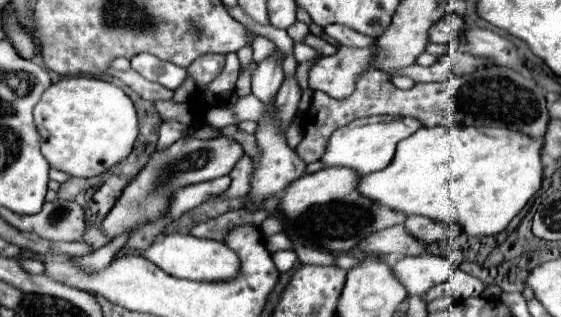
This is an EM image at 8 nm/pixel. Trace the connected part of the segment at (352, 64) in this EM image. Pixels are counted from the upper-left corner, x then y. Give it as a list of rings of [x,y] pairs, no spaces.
[[[340,46],[334,56],[316,60],[308,70],[308,84],[312,90],[326,92],[332,98],[346,98],[352,94],[356,76],[362,74],[374,54],[374,48]]]

